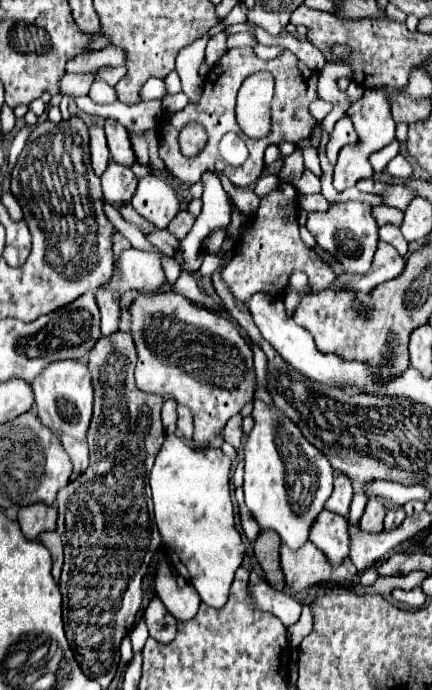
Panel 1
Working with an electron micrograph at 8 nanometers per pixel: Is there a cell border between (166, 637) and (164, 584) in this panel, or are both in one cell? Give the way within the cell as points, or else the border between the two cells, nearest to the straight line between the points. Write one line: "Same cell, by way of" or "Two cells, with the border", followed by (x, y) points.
Two cells, with the border (155, 595), (159, 596), (159, 599), (162, 601), (162, 604), (165, 606), (165, 609), (167, 609), (167, 611), (178, 622)

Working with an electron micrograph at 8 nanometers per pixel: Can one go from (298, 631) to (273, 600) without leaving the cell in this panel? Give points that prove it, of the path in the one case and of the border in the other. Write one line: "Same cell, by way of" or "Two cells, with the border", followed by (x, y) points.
Two cells, with the border (288, 628), (291, 625), (297, 623), (297, 621), (300, 621), (303, 603)

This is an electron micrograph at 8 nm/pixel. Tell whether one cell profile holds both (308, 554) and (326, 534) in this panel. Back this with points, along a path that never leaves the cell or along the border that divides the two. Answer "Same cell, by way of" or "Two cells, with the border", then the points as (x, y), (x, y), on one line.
Two cells, with the border (313, 545), (316, 545), (323, 551), (329, 563), (334, 566), (339, 566), (345, 560), (345, 557), (349, 556)

